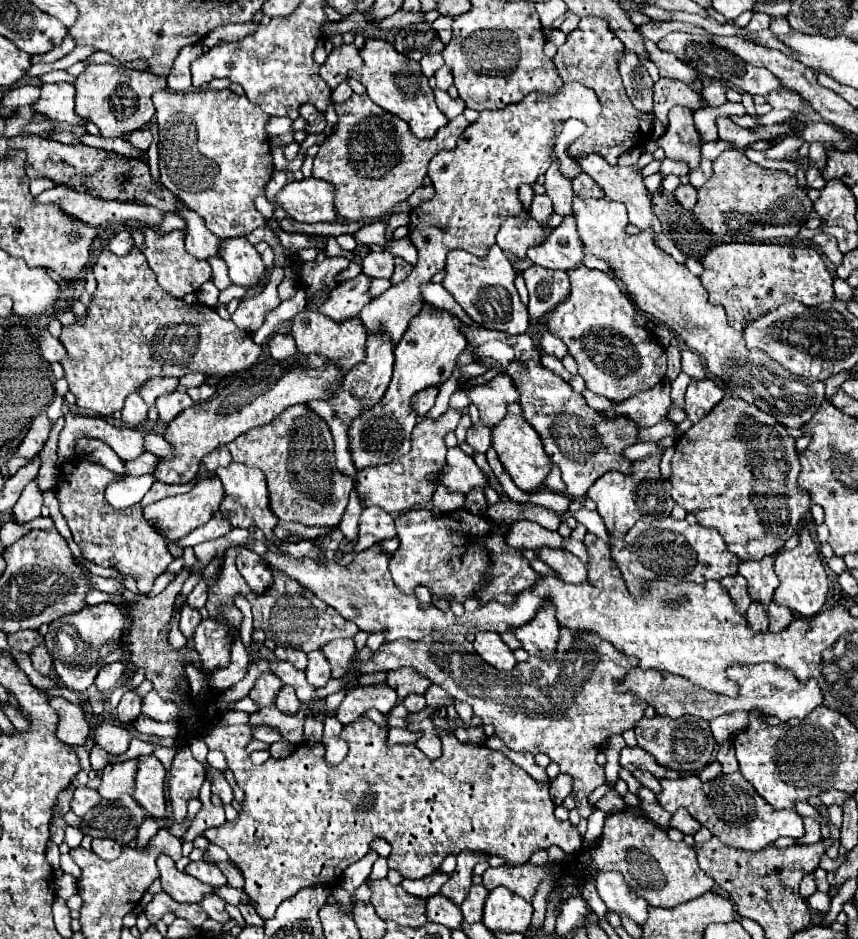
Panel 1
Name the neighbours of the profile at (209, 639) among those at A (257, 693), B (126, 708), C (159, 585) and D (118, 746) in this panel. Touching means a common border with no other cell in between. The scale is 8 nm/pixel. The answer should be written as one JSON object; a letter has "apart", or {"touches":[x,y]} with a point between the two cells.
{"A":"apart","B":"apart","C":"apart","D":"apart"}

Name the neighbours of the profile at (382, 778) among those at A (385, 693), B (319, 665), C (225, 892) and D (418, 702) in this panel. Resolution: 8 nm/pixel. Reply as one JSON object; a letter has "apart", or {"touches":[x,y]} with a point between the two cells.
{"A":{"touches":[353,720]},"B":"apart","C":{"touches":[247,895]},"D":"apart"}

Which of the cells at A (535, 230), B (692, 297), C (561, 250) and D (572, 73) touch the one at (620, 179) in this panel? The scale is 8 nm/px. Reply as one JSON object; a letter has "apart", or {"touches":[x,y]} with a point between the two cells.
{"A":"apart","B":{"touches":[622,203]},"C":"apart","D":{"touches":[599,156]}}

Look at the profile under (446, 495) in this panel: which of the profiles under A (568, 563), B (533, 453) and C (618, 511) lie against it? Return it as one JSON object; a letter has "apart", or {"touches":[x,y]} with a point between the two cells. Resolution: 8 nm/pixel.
{"A":"apart","B":"apart","C":"apart"}

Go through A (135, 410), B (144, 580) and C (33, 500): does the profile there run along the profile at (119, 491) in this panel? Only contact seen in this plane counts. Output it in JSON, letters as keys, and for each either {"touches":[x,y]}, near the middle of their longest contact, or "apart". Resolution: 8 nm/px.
{"A":"apart","B":{"touches":[112,504]},"C":"apart"}

